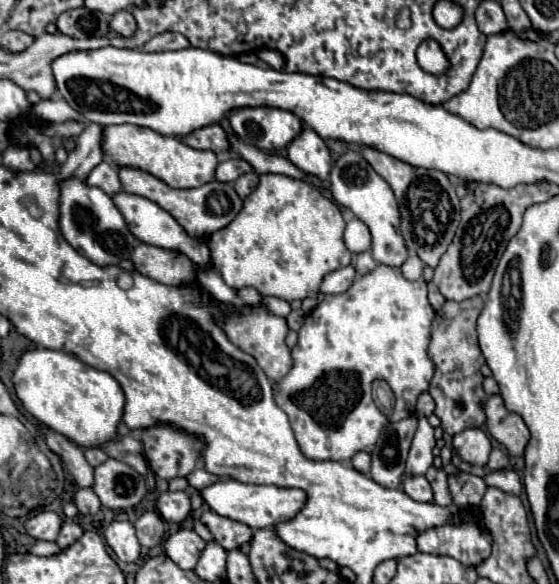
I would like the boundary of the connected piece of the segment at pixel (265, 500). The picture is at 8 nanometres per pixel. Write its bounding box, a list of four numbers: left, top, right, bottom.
[200,480,306,530]

